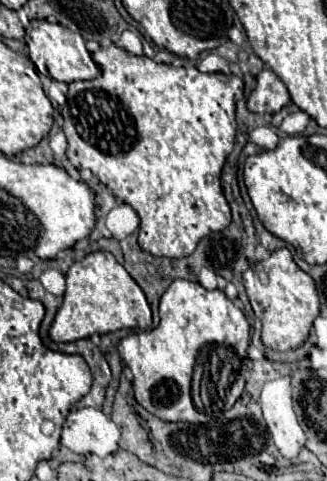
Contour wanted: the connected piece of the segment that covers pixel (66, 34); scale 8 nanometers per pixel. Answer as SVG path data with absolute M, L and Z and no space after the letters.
M33 20L27 35L29 57L39 73L55 78L59 82L65 82L65 84L75 82L75 80L91 80L99 74L97 65L86 49L86 41L79 32L73 32L59 23Z

